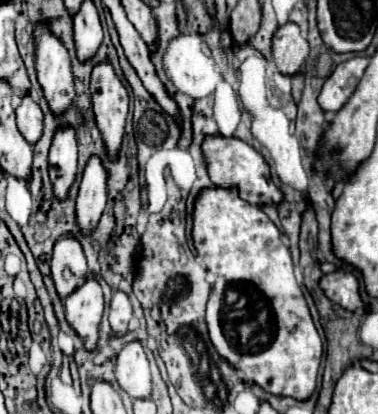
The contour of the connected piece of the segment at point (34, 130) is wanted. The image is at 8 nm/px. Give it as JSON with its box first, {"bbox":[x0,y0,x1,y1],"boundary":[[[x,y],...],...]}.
{"bbox":[16,95,42,143],"boundary":[[[30,95],[22,97],[22,103],[16,109],[16,123],[18,123],[18,131],[24,135],[24,139],[28,143],[36,143],[40,139],[40,135],[42,135],[42,111]]]}

